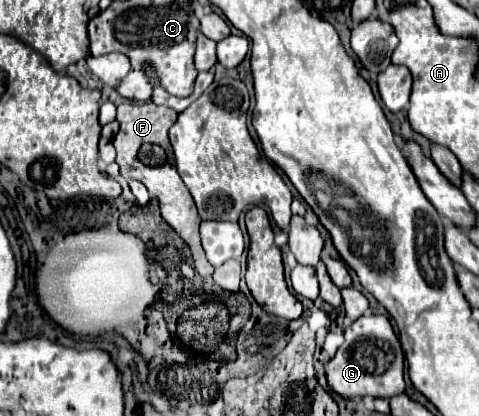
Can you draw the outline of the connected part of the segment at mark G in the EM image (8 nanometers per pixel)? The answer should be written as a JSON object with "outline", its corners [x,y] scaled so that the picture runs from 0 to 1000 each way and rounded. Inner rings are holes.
{"outline":[[[758,757],[720,791],[720,825],[683,873],[683,916],[716,954],[820,954],[846,940],[846,858],[837,825],[800,757]],[[787,882],[787,897],[783,897]]]}

